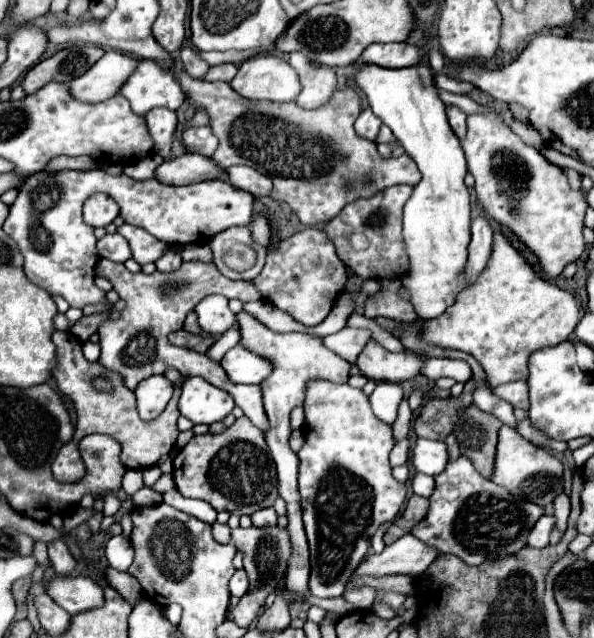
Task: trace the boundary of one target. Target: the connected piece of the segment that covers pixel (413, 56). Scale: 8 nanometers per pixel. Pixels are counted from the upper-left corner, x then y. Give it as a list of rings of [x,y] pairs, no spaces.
[[[373,43],[369,45],[361,57],[353,63],[355,67],[361,65],[379,65],[387,69],[395,67],[409,67],[417,65],[421,59],[421,49],[409,43]]]

